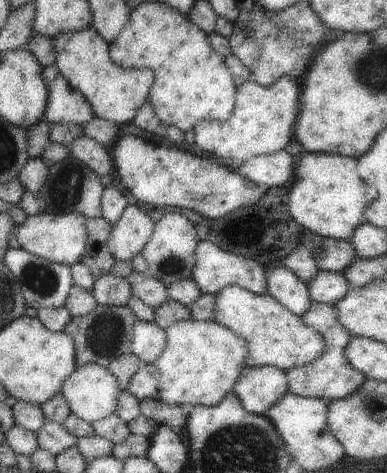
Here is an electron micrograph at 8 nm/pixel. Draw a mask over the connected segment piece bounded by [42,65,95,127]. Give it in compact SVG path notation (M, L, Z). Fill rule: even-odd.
M54 65L43 68L42 76L49 90L49 106L44 120L52 124L82 127L95 117L86 96L65 79L59 68Z

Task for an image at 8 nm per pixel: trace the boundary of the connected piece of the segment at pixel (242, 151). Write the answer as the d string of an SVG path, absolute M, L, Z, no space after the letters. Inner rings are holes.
M282 77L267 87L254 80L243 82L240 86L236 94L236 108L229 119L202 122L198 128L194 128L196 146L200 146L204 152L210 152L218 158L228 158L237 164L286 148L300 112L300 88L292 82L292 78Z

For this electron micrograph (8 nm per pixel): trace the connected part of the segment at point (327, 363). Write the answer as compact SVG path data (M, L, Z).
M312 302L309 310L302 316L302 320L317 330L325 339L325 352L312 363L289 368L286 371L289 392L301 397L320 397L326 401L346 398L356 392L358 387L366 381L365 373L355 369L345 355L345 348L352 342L353 333L341 324L338 309L334 305Z

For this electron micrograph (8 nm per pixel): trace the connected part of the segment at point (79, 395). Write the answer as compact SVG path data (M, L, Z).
M88 363L65 380L60 393L72 413L92 424L116 412L121 391L108 368Z

